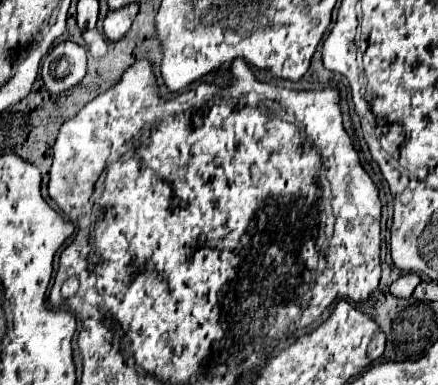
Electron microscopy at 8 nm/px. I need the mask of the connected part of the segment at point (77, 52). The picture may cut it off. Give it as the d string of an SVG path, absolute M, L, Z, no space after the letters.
M75 41L57 43L41 65L41 77L49 93L63 93L75 87L85 77L85 71L87 51Z

